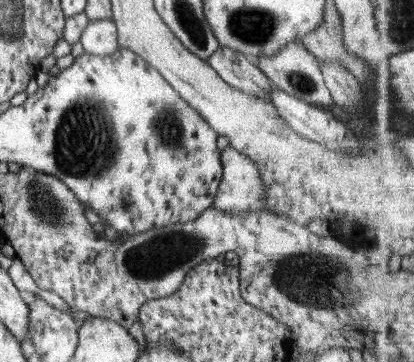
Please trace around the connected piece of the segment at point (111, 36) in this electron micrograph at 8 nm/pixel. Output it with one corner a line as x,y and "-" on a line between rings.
111,18
89,21
86,28
82,30
79,41
84,53
98,56
111,55
120,47
116,24

